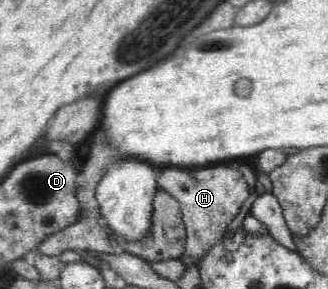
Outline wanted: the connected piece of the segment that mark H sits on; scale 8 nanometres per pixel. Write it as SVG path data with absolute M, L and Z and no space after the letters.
M169 168L159 174L159 190L167 190L181 205L182 220L186 229L184 254L199 259L205 256L227 234L229 224L239 214L239 209L249 198L247 182L236 168Z

